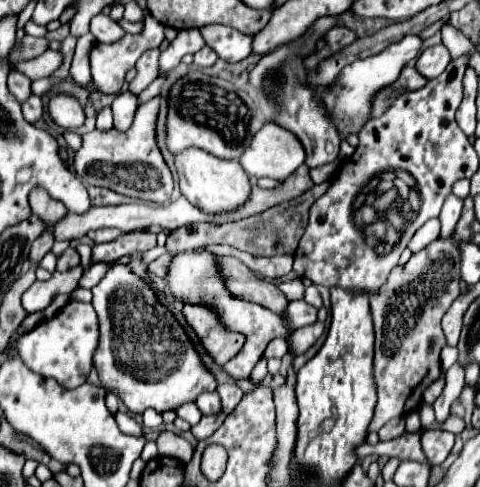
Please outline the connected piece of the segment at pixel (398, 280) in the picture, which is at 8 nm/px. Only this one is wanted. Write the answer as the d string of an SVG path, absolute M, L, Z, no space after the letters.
M436 239L402 267L394 267L386 285L370 297L376 331L374 375L378 405L368 431L378 431L386 421L408 415L420 405L422 389L440 377L440 349L446 337L440 319L460 295L460 255L452 241Z

